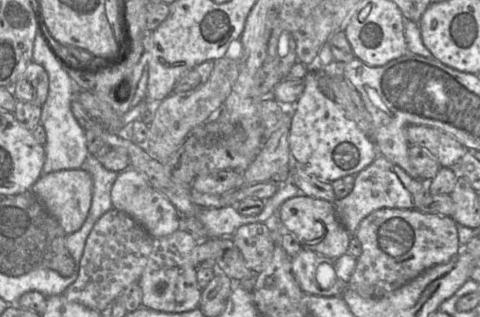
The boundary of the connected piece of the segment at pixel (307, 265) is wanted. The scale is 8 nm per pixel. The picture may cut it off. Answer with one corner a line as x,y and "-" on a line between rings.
301,249
300,252
291,259
292,273
299,284
301,290
310,295
332,297
342,295
347,288
344,283
336,276
334,284
326,289
322,289
316,280
317,269
321,264
333,263
333,260
319,255
313,251

